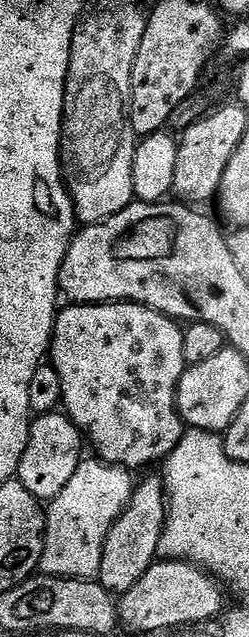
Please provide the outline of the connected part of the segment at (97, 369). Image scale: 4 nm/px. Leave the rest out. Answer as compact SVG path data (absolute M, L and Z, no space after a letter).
M109 301L107 303L78 303L68 305L56 316L56 324L52 330L50 346L50 366L58 373L58 381L62 383L62 407L72 424L79 430L81 436L93 447L95 454L106 463L113 463L119 467L137 469L148 467L151 463L159 464L167 459L169 453L180 444L180 438L186 434L186 424L180 419L176 408L176 394L180 378L184 376L186 364L182 357L182 337L184 327L177 320L168 315L158 313L154 309L144 307L141 303L131 301Z

